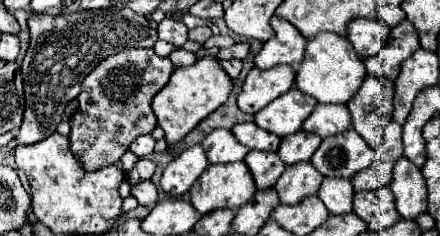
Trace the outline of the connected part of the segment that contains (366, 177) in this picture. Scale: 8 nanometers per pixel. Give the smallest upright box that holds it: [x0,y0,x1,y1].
[351,124,403,192]

